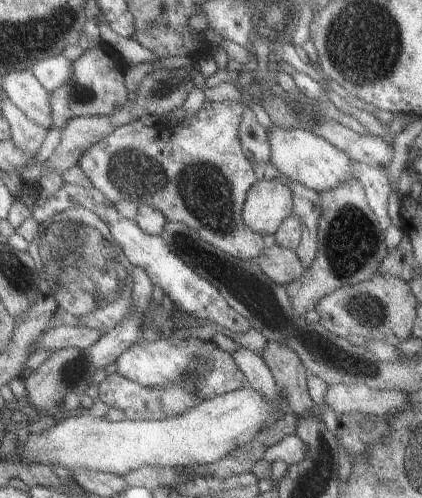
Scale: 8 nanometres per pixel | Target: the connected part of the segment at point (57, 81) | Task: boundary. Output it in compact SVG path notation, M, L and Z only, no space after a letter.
M49 56L49 58L40 58L31 63L31 72L35 78L43 85L48 93L53 92L57 86L69 82L71 76L71 64L73 61L65 57Z

